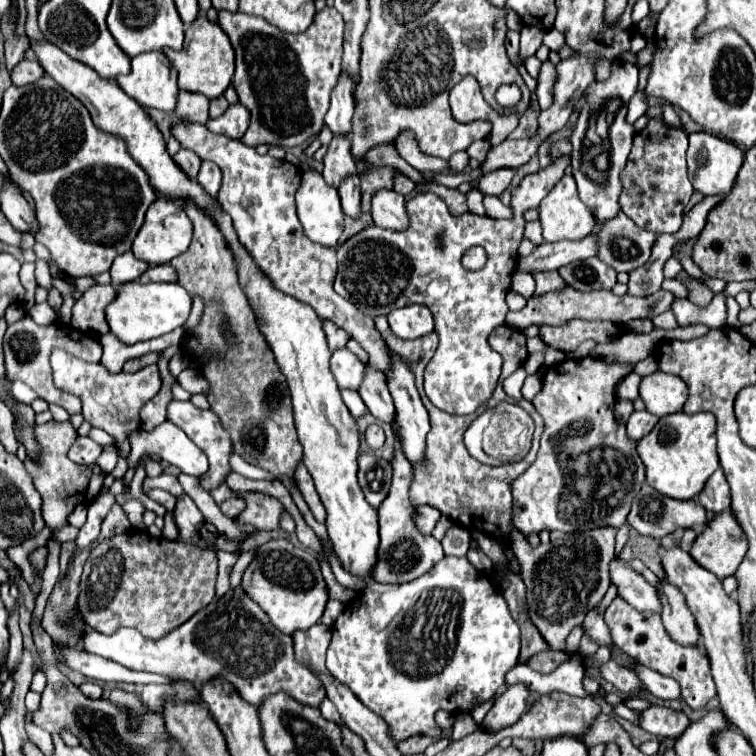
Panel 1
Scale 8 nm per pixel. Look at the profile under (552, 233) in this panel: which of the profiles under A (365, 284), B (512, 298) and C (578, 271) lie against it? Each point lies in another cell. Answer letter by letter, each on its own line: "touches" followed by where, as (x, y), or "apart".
A: touches (550, 190)
B: apart
C: apart

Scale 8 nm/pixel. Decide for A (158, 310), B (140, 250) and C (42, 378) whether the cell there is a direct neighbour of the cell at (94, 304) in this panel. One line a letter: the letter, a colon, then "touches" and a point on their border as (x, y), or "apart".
A: touches (104, 310)
B: apart
C: touches (83, 331)

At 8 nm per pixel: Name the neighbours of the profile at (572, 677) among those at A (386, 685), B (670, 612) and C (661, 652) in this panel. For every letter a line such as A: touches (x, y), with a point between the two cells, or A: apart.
A: touches (506, 673)
B: apart
C: apart

